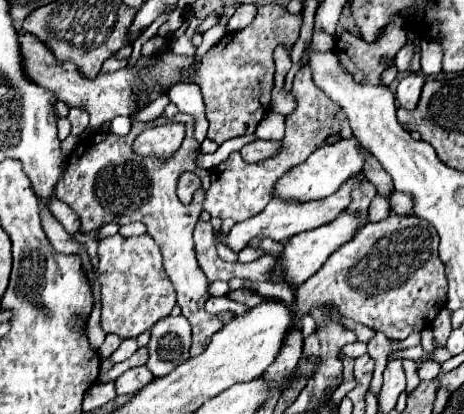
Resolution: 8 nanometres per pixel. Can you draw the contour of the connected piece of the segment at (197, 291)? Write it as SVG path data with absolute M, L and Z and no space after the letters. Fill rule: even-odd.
M178 113L175 121L185 124L185 138L179 150L167 160L139 156L133 150L133 140L144 130L159 125L159 118L148 123L133 120L131 132L127 136L103 134L99 144L87 146L87 150L81 152L79 156L75 148L73 154L69 156L69 166L65 168L65 174L55 186L55 198L65 202L79 216L83 234L89 234L91 230L97 230L103 224L125 226L129 222L143 222L147 226L147 234L161 248L163 268L177 292L177 304L181 306L181 314L189 320L193 328L189 354L197 356L207 348L211 336L223 328L223 324L219 324L219 320L215 320L215 316L207 314L203 308L205 300L209 298L207 294L209 282L195 260L195 246L193 246L193 228L199 220L199 214L203 212L203 200L207 194L211 172L197 168L199 142L193 138L193 118L188 114ZM185 170L199 174L203 180L203 186L199 192L195 192L191 204L183 204L175 194L177 178Z

